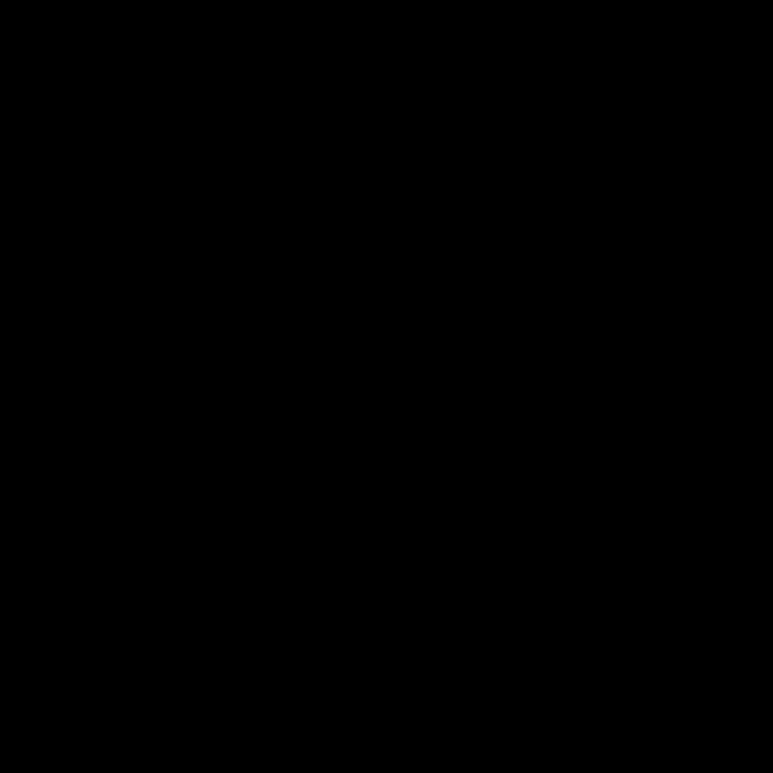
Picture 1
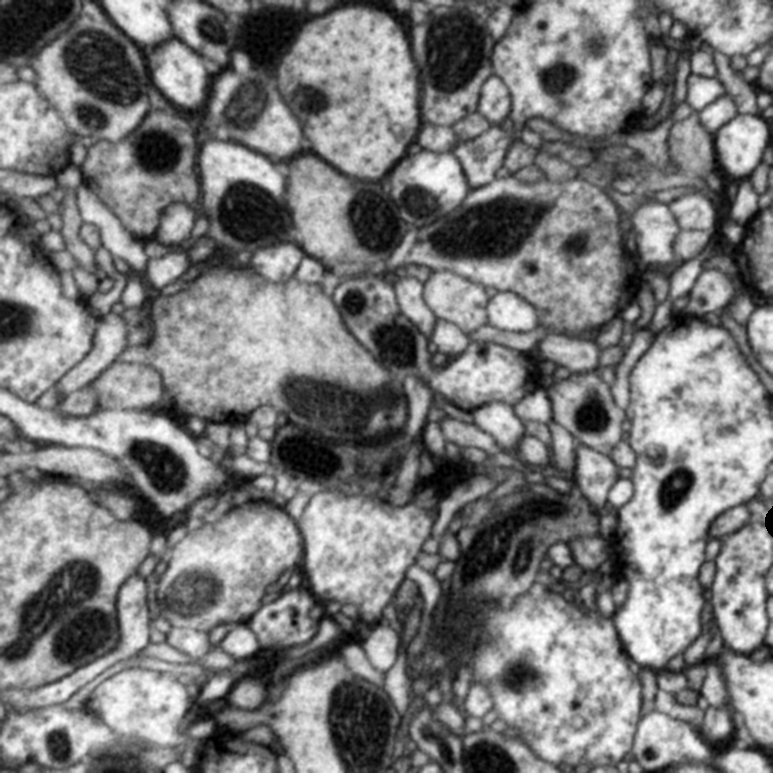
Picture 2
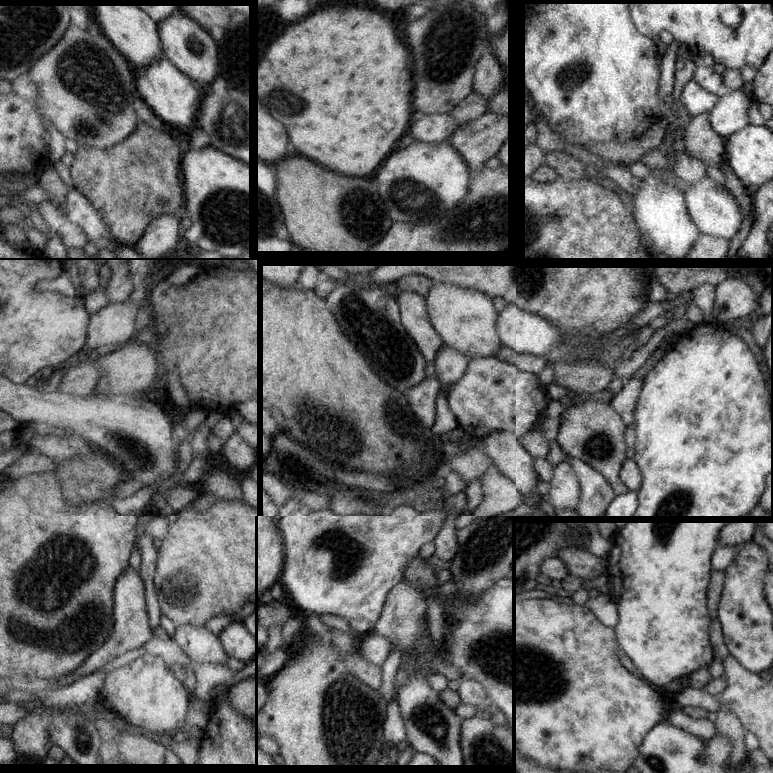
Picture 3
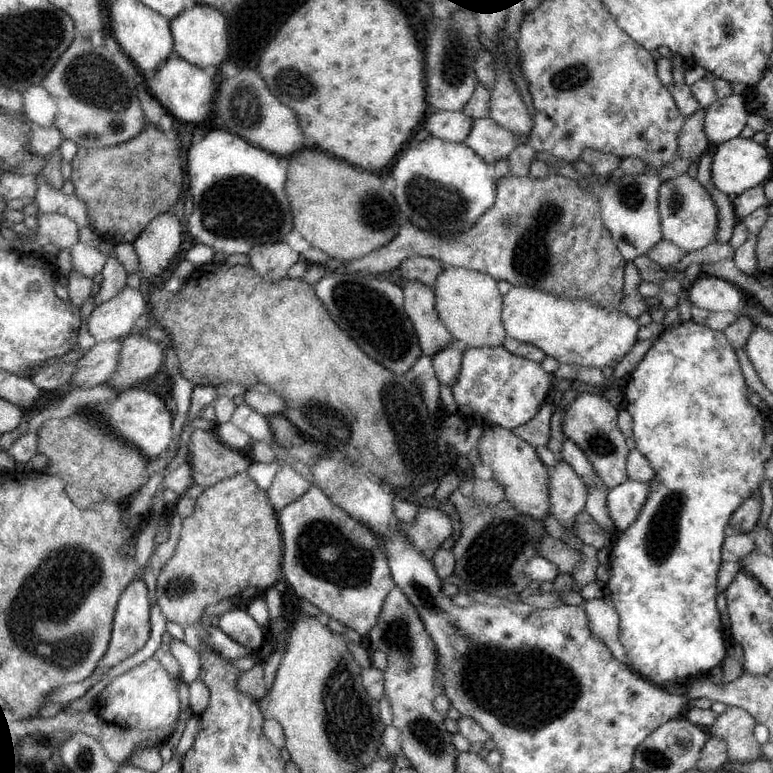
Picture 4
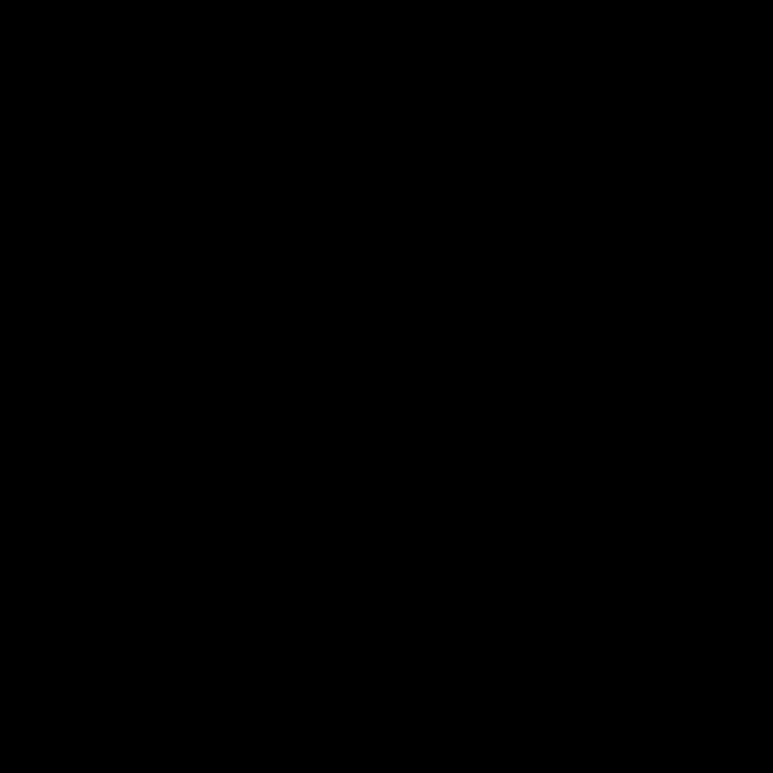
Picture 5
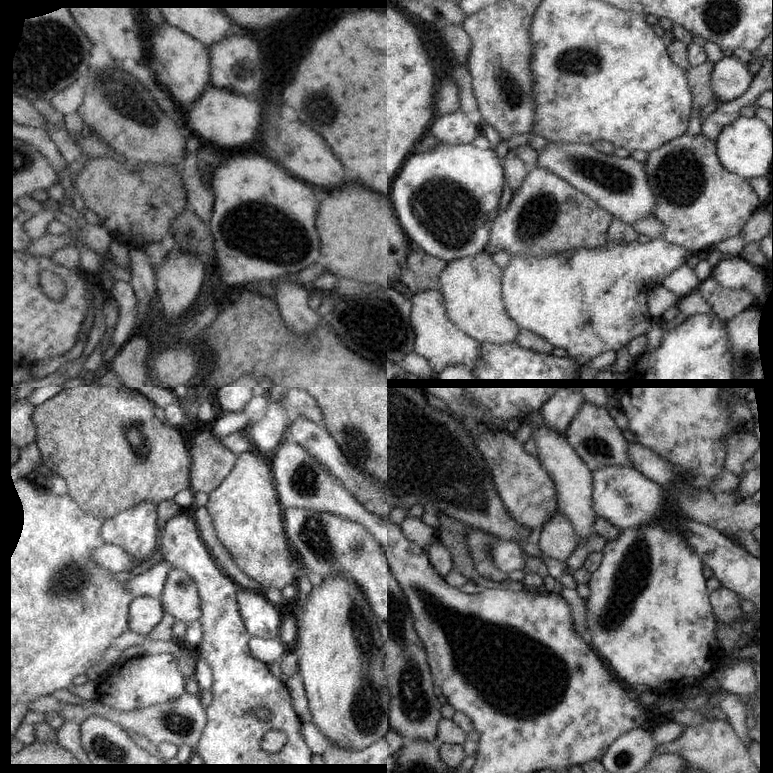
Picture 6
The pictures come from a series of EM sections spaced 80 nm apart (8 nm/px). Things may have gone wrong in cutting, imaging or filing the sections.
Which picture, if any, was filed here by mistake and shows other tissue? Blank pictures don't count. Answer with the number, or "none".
none

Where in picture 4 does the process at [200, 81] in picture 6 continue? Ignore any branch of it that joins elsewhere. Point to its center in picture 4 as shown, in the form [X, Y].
[147, 36]

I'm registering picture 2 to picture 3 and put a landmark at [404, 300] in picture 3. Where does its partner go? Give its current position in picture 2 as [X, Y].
[406, 291]

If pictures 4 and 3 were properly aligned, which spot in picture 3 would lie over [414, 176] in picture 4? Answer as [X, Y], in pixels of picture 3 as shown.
[402, 180]

